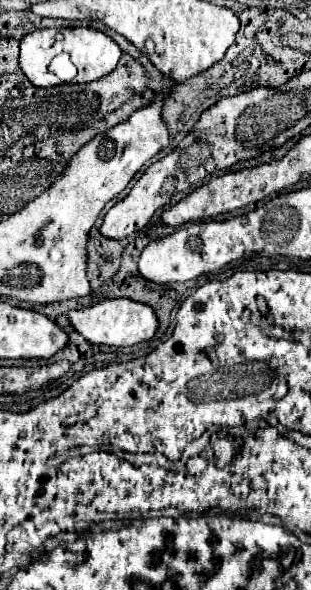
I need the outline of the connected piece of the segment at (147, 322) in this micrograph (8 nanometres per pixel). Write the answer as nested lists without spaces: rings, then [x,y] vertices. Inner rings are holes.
[[[107,299],[107,301],[101,301],[97,305],[85,307],[85,309],[69,311],[67,317],[69,317],[69,323],[73,325],[73,329],[79,335],[83,335],[89,343],[109,345],[109,347],[131,347],[137,343],[145,343],[155,335],[155,331],[159,327],[153,309],[143,303],[131,301],[131,299]]]

